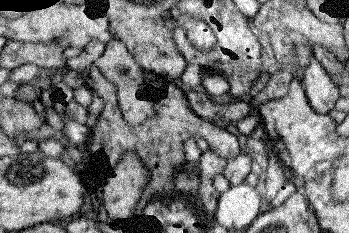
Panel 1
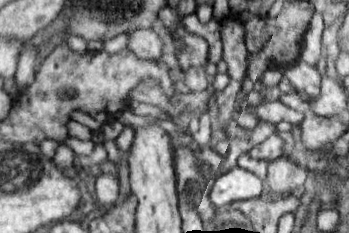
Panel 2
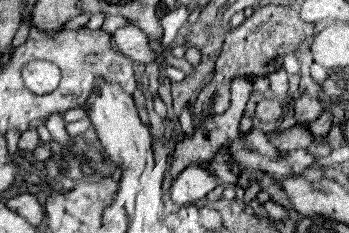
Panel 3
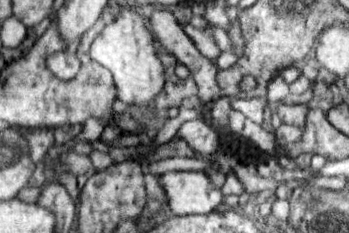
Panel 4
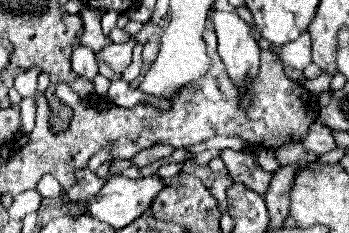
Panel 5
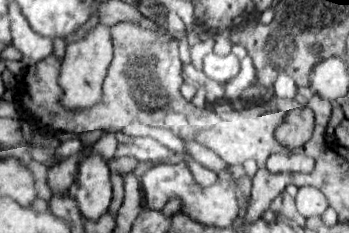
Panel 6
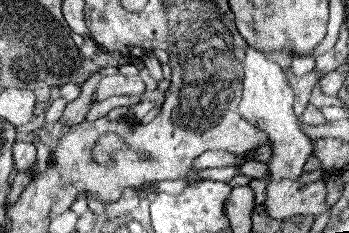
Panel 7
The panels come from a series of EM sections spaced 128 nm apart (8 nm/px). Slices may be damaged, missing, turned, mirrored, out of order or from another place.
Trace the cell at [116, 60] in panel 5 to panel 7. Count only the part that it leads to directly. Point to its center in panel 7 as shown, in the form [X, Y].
[118, 85]

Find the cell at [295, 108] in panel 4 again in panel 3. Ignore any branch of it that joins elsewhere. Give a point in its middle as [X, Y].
[270, 111]

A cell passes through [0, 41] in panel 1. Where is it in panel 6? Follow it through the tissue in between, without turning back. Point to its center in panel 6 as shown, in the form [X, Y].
[35, 48]

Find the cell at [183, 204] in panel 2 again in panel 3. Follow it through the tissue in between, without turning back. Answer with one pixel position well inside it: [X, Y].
[206, 141]

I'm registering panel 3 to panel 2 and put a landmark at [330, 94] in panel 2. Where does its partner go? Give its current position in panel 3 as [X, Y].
[310, 92]

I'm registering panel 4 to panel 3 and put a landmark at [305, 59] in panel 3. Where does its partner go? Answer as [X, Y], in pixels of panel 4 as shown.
[316, 56]

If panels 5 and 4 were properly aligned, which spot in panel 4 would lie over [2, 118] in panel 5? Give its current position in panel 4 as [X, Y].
[303, 118]

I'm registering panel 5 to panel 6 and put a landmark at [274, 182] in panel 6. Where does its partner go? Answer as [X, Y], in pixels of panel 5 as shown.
[68, 179]

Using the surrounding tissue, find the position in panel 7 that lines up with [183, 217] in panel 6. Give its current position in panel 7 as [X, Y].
[189, 228]

